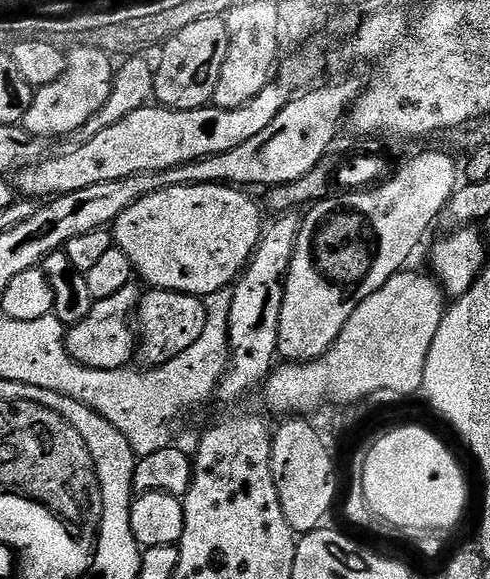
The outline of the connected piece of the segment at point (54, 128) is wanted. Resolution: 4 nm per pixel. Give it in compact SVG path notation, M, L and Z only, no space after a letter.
M75 49L65 57L63 74L53 83L41 85L35 89L35 98L25 111L21 128L40 139L47 137L67 137L70 133L78 134L105 107L105 99L111 94L111 82L115 79L116 66L99 49Z

